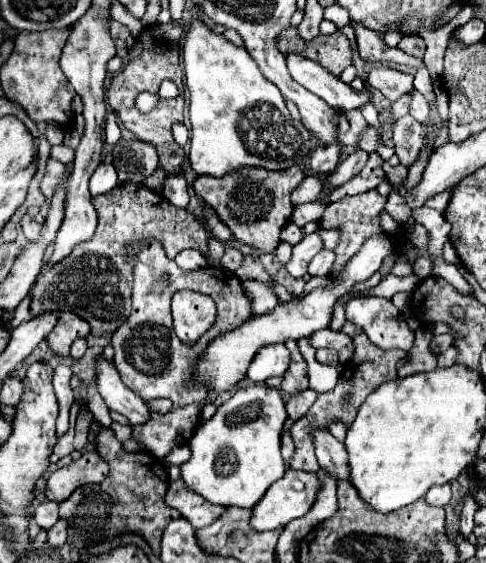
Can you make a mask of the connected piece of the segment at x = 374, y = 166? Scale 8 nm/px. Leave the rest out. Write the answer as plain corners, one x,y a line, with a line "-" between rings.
369,154
369,160
367,160
365,168
361,170
361,174
357,174
355,178
345,182
343,186
339,186
333,192
329,192
327,196
323,196
323,202
331,204
331,202
341,200
345,196
353,196
353,194
361,194
361,192
377,188
383,180
387,180
381,166
383,166
383,158
377,156
377,154

